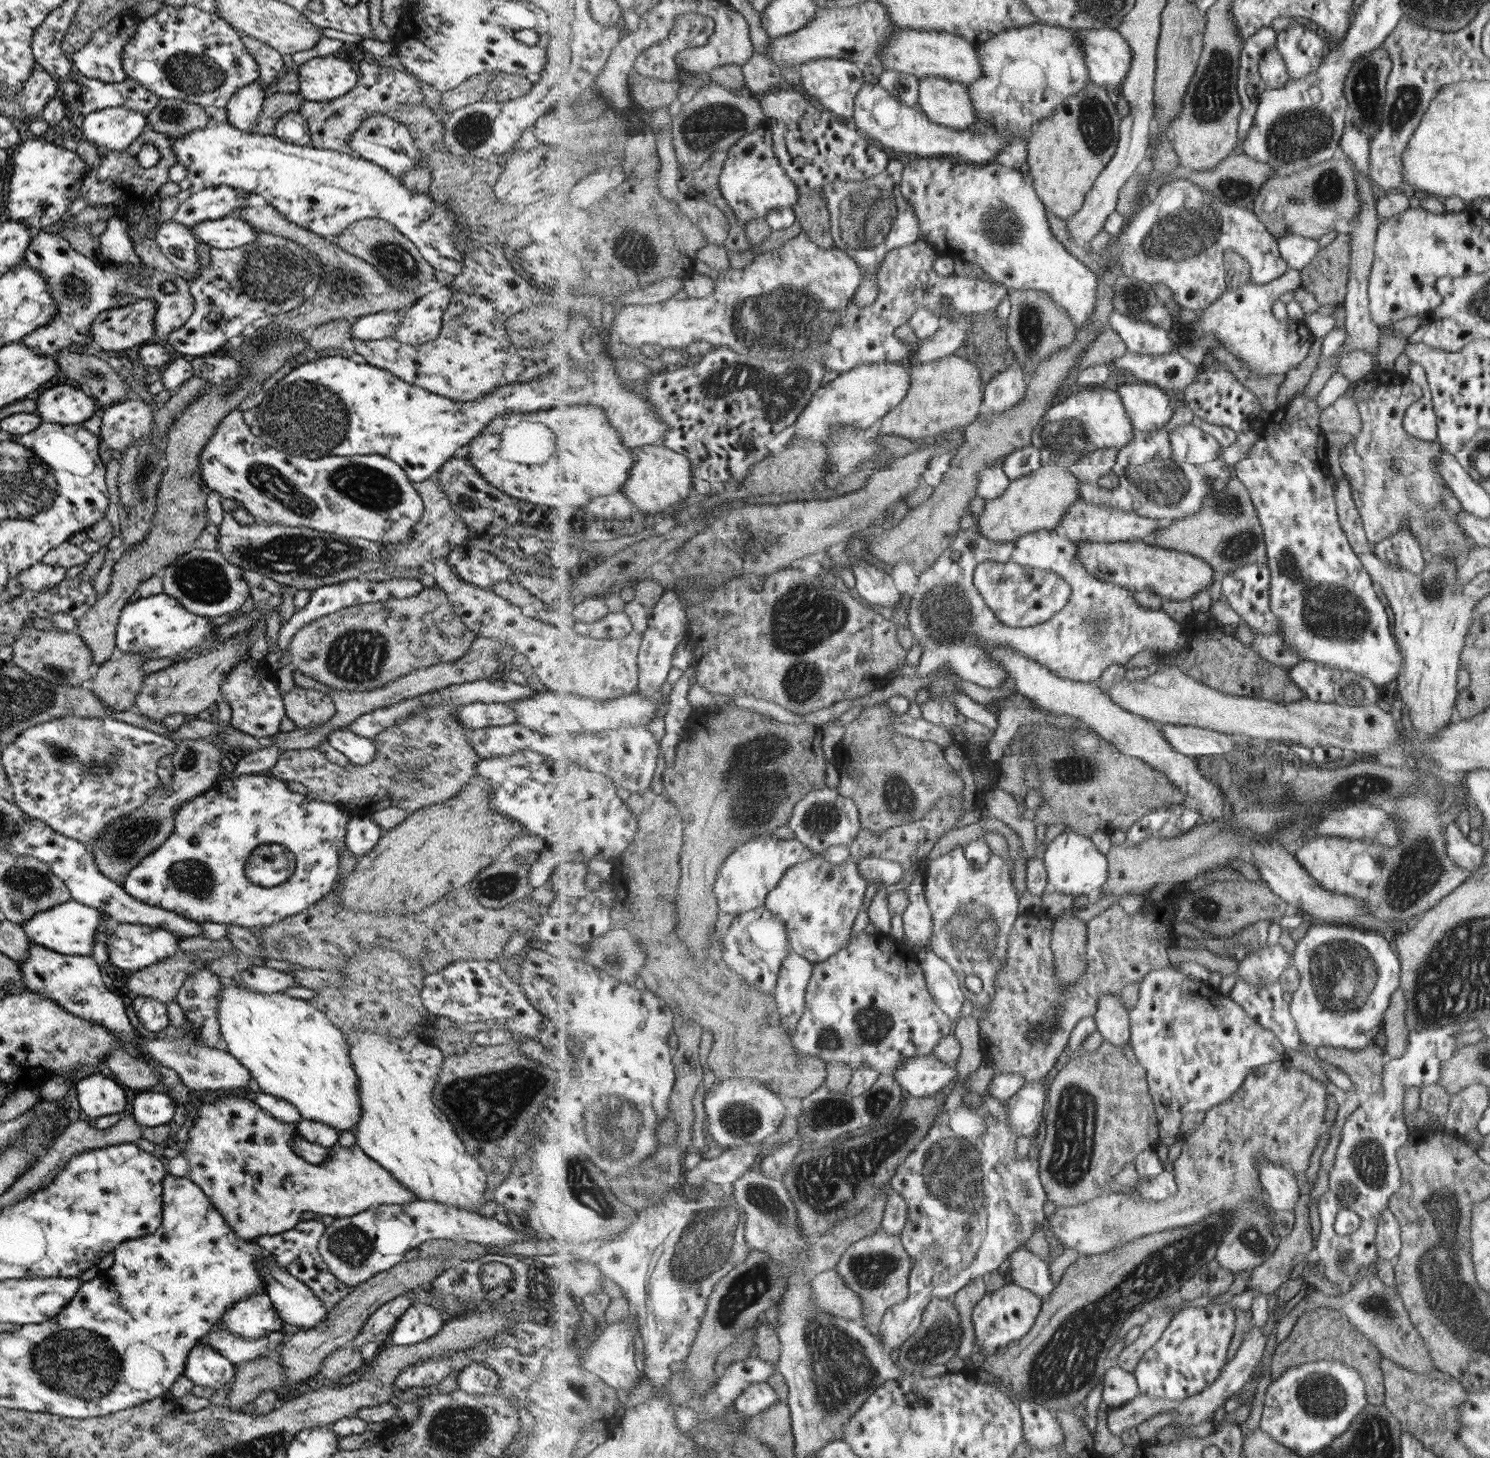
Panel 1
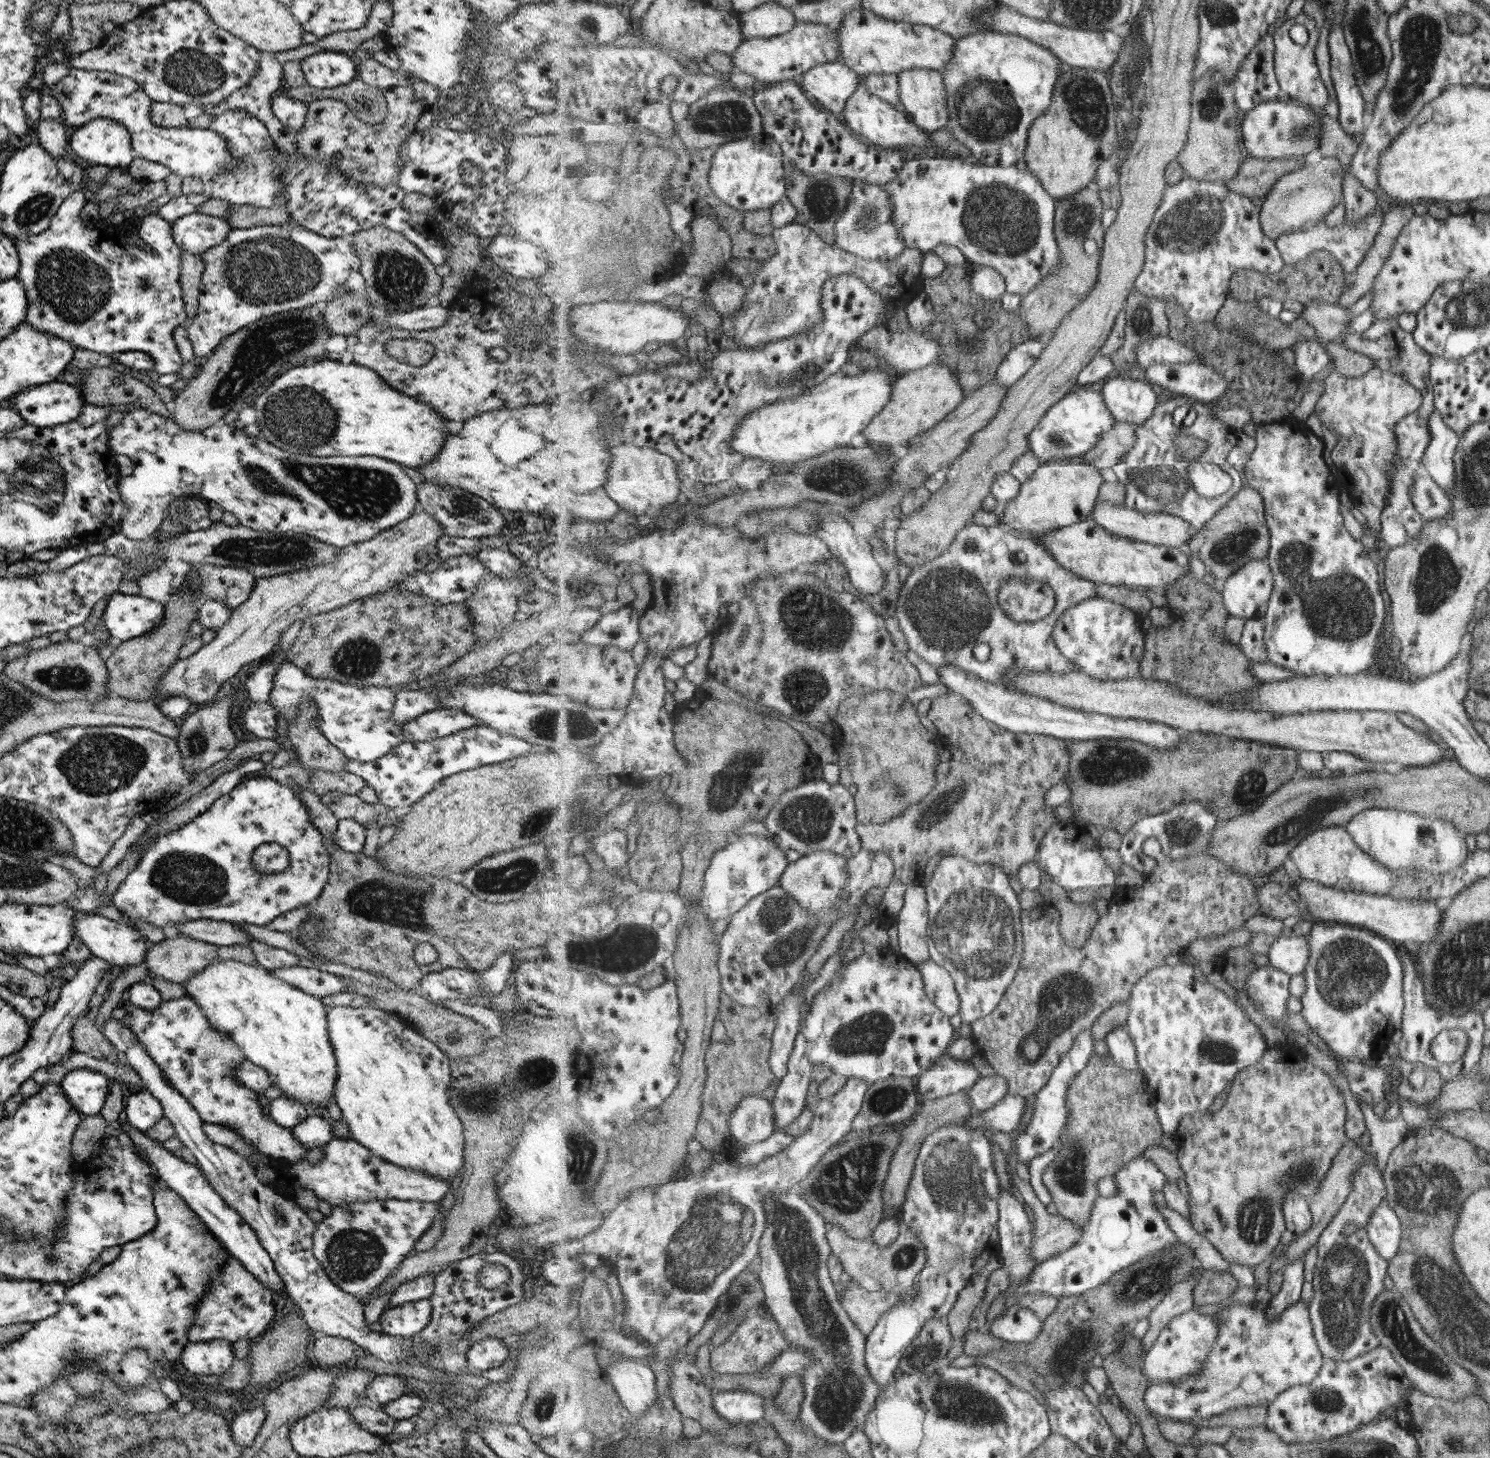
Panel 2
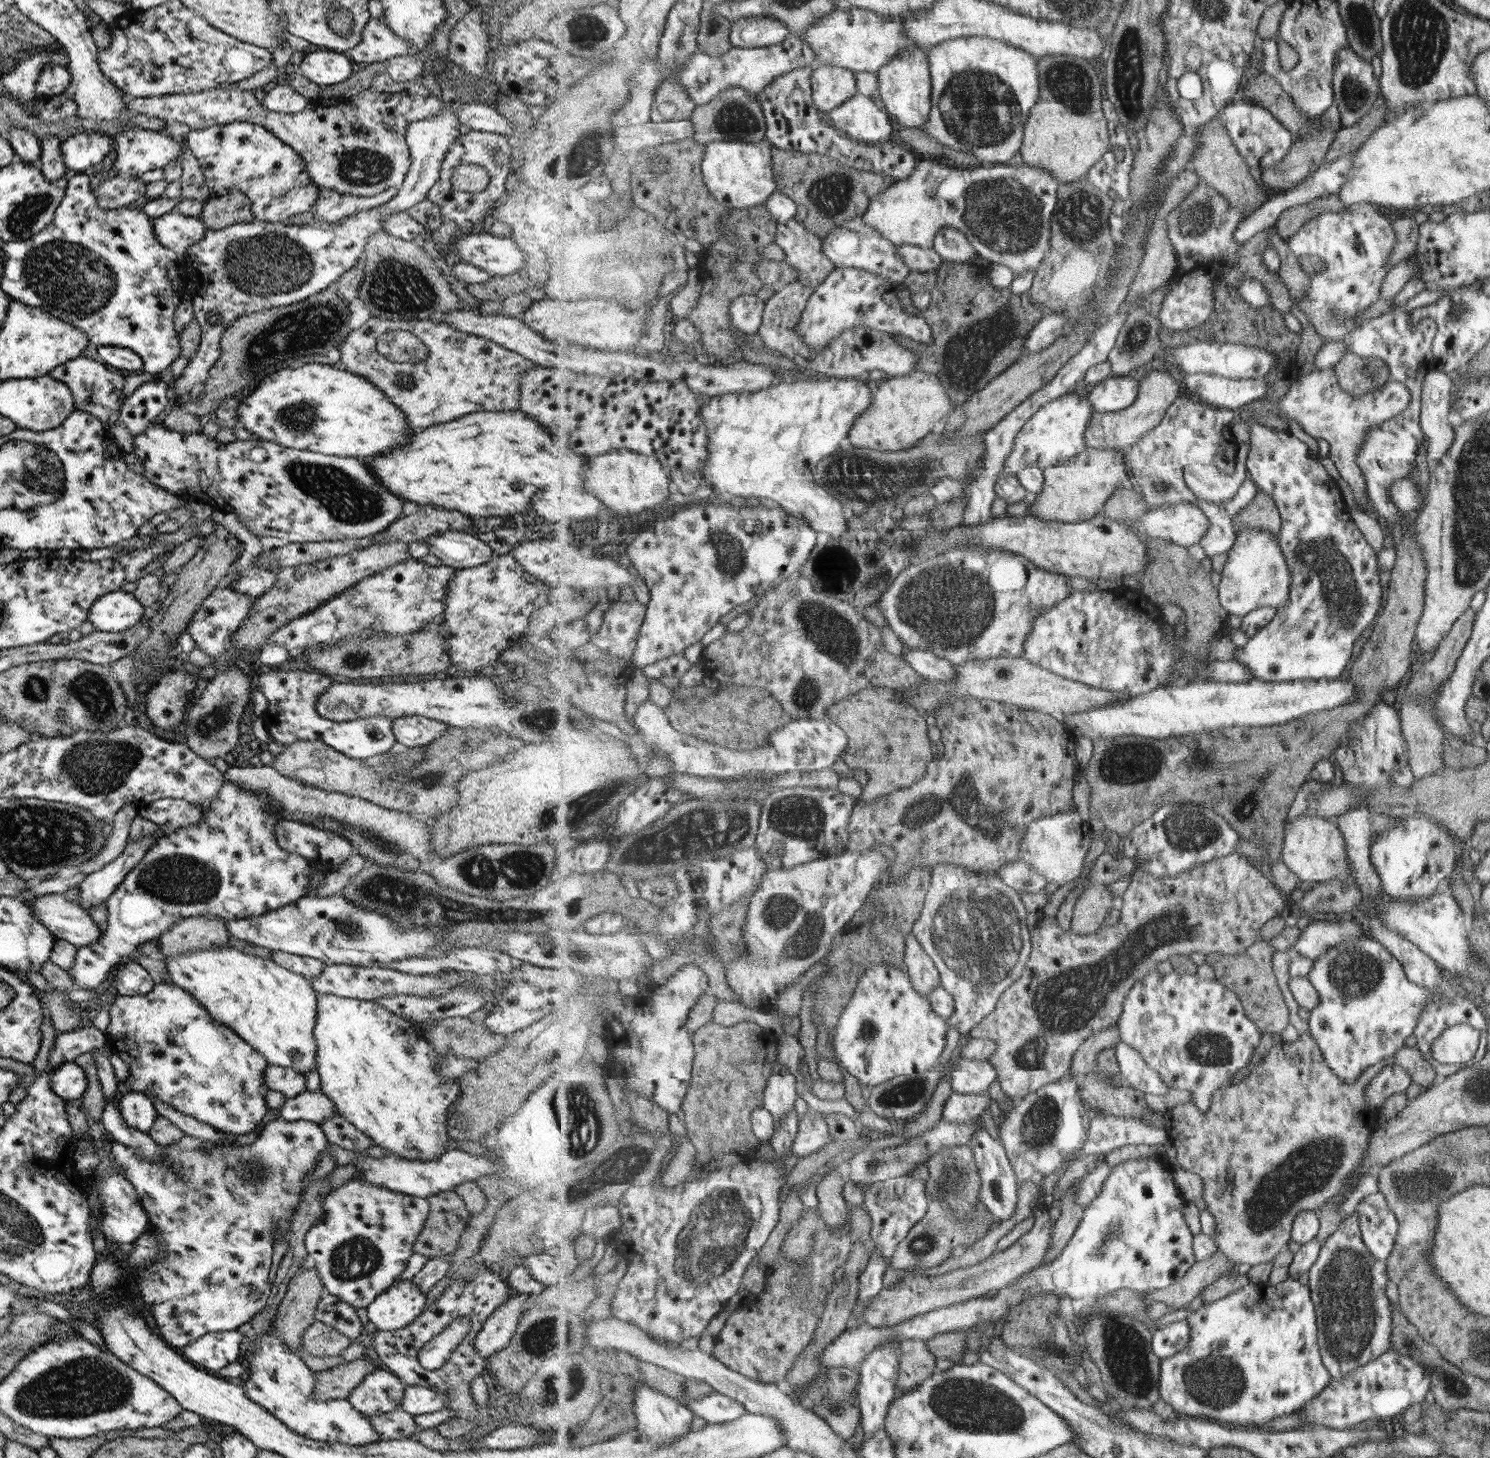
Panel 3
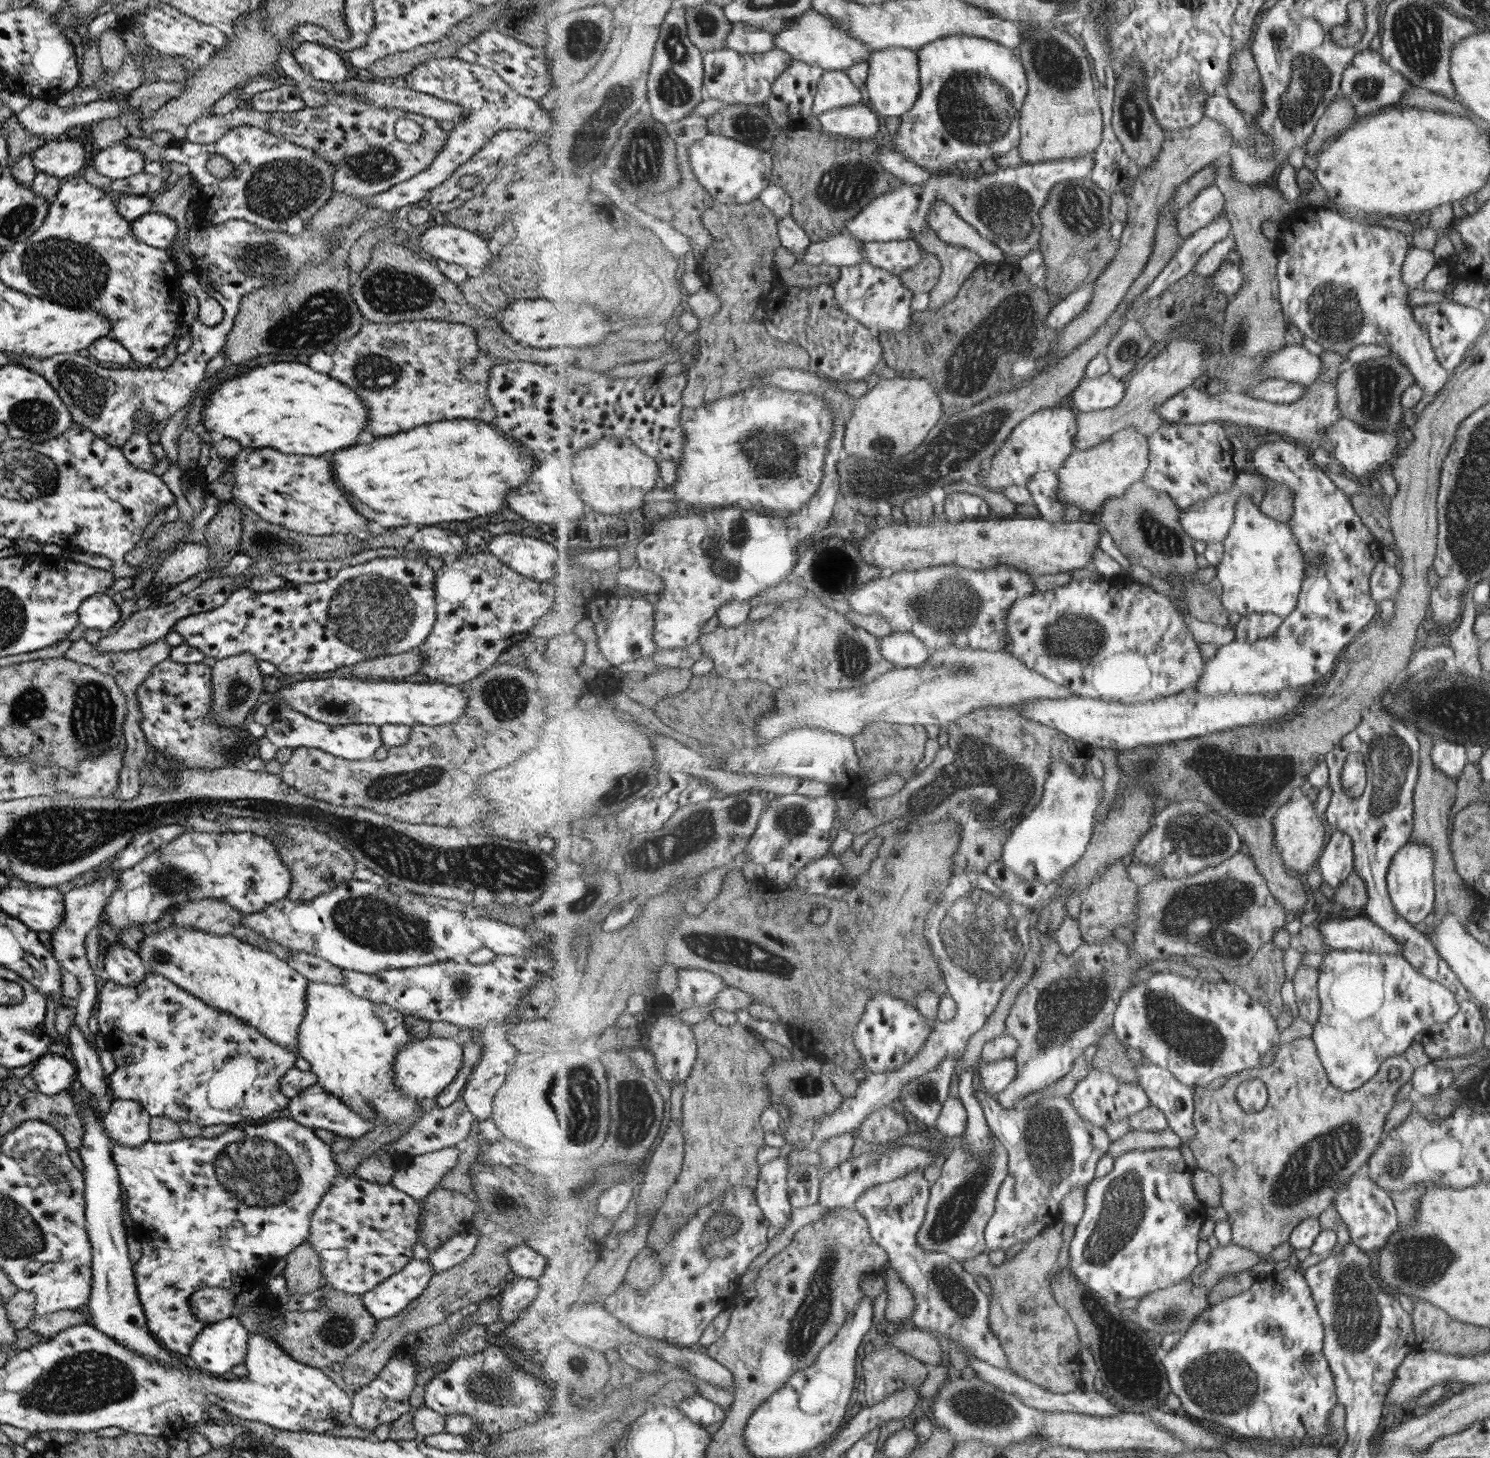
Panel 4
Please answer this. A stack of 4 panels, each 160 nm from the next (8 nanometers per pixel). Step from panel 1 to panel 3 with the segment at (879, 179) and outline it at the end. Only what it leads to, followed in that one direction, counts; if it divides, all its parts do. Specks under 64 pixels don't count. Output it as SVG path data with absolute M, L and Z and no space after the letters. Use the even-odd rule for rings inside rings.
M862 216L849 220L846 224L836 227L824 239L824 254L832 260L837 267L855 267L873 271L890 281L903 284L905 277L911 272L905 264L898 245L887 240L880 232L864 223Z

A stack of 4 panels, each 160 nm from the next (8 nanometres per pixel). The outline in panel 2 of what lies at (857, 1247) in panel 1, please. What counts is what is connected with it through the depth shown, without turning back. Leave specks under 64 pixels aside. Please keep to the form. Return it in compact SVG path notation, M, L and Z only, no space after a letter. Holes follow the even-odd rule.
M907 1224L901 1226L896 1242L885 1247L878 1246L873 1235L862 1241L850 1238L842 1226L829 1227L827 1235L833 1254L839 1258L843 1266L844 1275L851 1276L869 1291L909 1290L928 1263L928 1252L924 1242Z

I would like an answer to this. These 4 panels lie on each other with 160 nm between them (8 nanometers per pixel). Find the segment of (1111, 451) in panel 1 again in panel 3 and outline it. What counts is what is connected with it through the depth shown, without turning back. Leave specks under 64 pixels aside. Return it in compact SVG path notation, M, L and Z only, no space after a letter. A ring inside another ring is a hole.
M1145 369L1137 374L1137 380L1141 388L1139 388L1139 396L1137 396L1137 400L1133 402L1131 408L1121 410L1121 412L1095 413L1093 420L1091 420L1091 424L1089 424L1090 428L1085 433L1086 445L1088 447L1097 450L1128 451L1135 442L1141 440L1143 434L1156 430L1157 426L1161 425L1161 421L1163 421L1163 417L1167 415L1169 407L1171 407L1175 401L1180 398L1179 396L1181 396L1181 382L1179 382L1179 378L1177 378L1173 372L1169 372L1169 370L1153 369L1153 371L1147 371L1147 369Z

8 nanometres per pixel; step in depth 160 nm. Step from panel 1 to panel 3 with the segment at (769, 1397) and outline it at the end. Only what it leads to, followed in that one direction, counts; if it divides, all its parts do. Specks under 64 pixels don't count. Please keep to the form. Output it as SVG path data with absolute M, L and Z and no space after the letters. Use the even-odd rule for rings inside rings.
M716 1390L703 1399L693 1399L688 1408L707 1424L726 1424L745 1416L747 1410L743 1404Z

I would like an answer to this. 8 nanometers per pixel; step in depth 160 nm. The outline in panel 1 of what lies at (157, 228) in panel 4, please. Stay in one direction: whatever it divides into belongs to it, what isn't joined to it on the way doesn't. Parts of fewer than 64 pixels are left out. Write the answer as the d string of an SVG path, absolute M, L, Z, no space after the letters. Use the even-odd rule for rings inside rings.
M221 217L215 220L204 220L189 225L191 234L197 242L208 244L210 248L228 249L243 246L254 241L256 229L237 217Z

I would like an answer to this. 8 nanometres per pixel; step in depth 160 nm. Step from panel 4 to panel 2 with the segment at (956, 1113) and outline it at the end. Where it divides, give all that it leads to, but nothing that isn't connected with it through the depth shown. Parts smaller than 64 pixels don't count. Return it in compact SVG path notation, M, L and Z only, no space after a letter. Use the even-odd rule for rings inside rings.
M994 1073L991 1077L983 1077L968 1089L968 1097L973 1105L973 1112L988 1111L1003 1100L1009 1090L1008 1080Z

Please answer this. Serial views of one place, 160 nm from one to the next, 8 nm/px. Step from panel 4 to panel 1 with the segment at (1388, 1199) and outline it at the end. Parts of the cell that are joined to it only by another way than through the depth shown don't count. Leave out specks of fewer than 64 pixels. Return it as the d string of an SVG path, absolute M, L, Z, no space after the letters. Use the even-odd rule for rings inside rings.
M1387 1209L1378 1220L1376 1243L1379 1256L1385 1260L1395 1261L1401 1252L1401 1225L1391 1209Z

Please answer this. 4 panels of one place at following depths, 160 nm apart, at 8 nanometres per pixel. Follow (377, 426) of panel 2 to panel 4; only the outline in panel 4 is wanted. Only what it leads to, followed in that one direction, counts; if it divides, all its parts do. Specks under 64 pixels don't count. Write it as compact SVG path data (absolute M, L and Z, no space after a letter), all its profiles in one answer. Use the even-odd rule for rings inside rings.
M273 362L267 366L251 368L249 372L234 378L227 378L211 388L205 398L201 422L205 430L212 430L222 437L233 439L243 449L271 448L285 454L325 456L341 448L349 448L353 438L365 428L367 409L359 397L328 375L311 370L306 364L295 362Z

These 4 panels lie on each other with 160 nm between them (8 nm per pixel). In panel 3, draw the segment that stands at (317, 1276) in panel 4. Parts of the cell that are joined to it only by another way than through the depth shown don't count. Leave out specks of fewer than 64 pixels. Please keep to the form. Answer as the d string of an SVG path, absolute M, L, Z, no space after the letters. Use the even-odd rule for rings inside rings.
M307 1260L307 1265L305 1265L298 1273L295 1273L289 1280L286 1286L285 1294L279 1302L276 1312L274 1314L273 1323L271 1323L271 1334L279 1336L279 1340L299 1357L302 1364L305 1364L311 1372L325 1372L325 1370L330 1370L339 1364L347 1363L340 1357L317 1357L307 1355L303 1349L301 1349L301 1334L303 1334L303 1329L307 1328L313 1318L313 1313L315 1312L315 1307L321 1298L321 1292L323 1292L323 1285L317 1281L315 1274L316 1266Z

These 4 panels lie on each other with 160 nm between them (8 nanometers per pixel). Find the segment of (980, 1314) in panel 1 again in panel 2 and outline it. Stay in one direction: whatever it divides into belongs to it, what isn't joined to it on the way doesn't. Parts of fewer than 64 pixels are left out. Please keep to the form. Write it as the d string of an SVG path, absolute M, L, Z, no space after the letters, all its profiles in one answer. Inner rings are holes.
M1011 1305L993 1321L992 1335L1009 1343L1031 1343L1044 1330L1044 1321L1033 1312L1018 1305Z

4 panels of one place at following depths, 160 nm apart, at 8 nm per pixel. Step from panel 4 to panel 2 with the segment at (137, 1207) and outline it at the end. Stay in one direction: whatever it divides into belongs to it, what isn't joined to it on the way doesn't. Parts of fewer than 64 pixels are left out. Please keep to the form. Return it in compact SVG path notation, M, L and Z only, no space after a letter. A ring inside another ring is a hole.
M309 1114L299 1124L290 1128L293 1138L303 1149L315 1147L326 1149L329 1140L333 1139L328 1120L314 1114ZM227 1253L220 1271L211 1277L200 1299L197 1299L193 1320L187 1329L187 1341L225 1340L232 1344L239 1338L248 1338L252 1343L272 1325L278 1309L274 1294L247 1272L231 1253Z

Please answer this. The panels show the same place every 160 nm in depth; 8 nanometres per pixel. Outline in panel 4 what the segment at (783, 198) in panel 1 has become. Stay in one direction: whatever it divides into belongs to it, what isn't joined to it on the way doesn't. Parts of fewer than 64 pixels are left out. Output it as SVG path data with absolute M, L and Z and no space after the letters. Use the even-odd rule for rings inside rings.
M709 134L701 140L694 142L688 148L690 154L690 166L697 177L698 182L711 194L713 203L745 204L759 199L765 188L771 186L771 172L773 172L773 158L771 152L755 148L749 144L742 143L731 137Z

